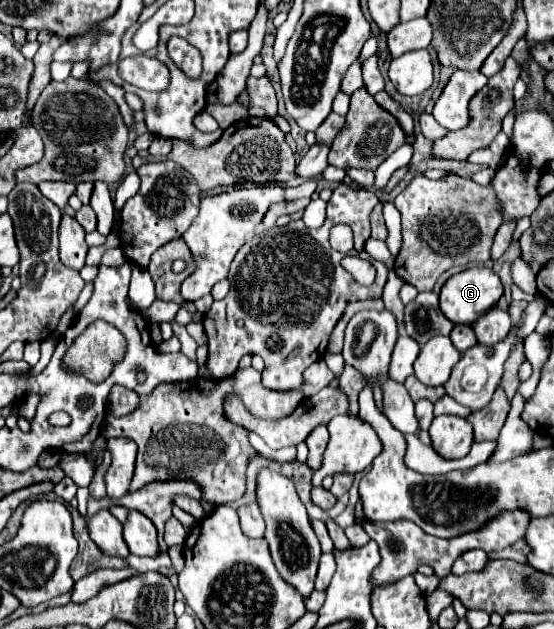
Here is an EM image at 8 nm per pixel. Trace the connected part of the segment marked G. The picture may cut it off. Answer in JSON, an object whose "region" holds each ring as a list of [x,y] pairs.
{"region":[[[471,267],[465,269],[457,275],[453,275],[441,289],[439,295],[439,307],[443,311],[443,315],[453,321],[453,323],[475,323],[483,313],[487,313],[489,309],[493,309],[497,305],[497,301],[503,295],[503,285],[499,281],[499,275],[493,269],[485,269],[485,267]]]}

